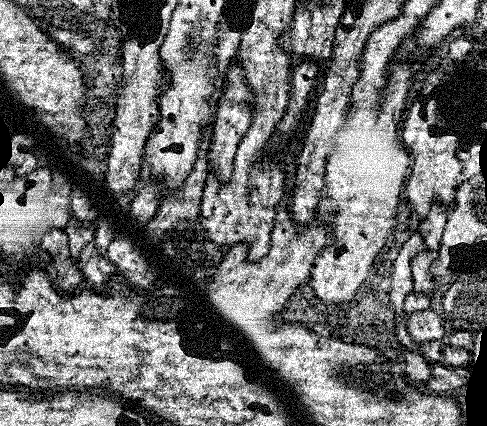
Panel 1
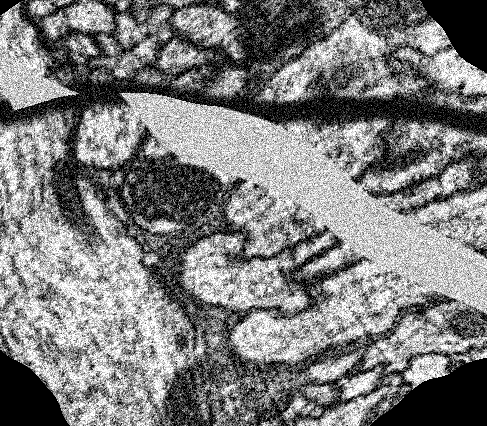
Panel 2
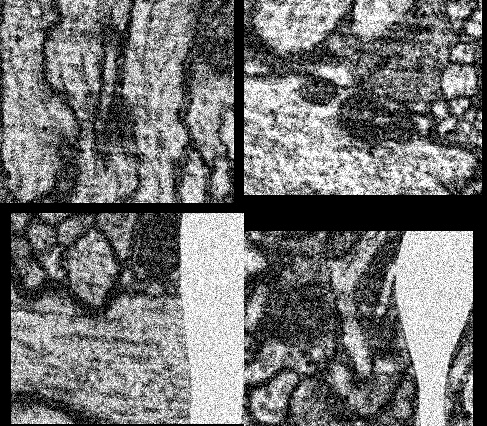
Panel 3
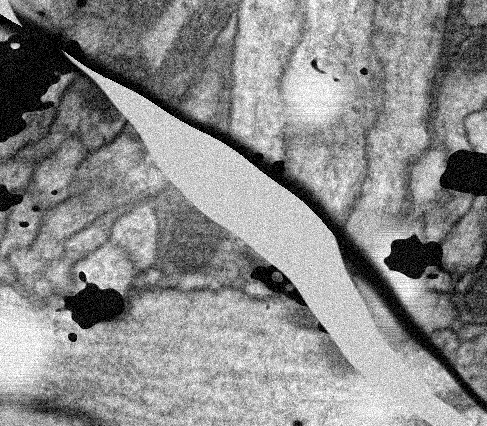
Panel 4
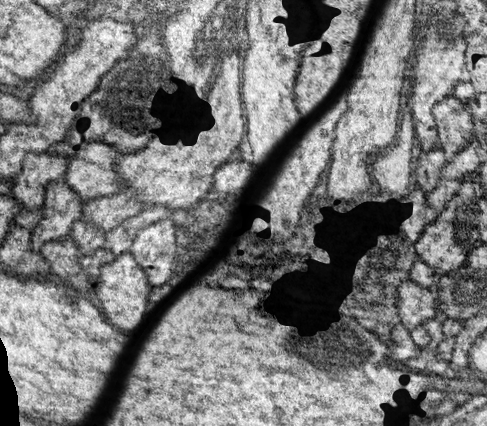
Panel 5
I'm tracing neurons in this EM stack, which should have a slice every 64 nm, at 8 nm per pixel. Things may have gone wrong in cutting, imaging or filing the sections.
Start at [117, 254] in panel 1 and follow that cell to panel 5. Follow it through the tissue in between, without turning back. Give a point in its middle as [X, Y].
[123, 288]

